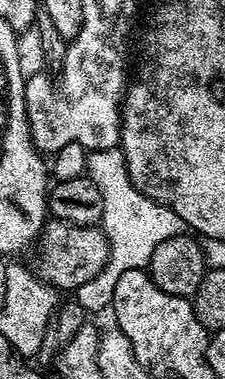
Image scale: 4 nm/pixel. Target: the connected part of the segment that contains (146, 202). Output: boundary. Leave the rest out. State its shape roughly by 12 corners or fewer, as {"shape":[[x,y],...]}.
{"shape":[[120,146],[88,152],[103,193],[107,265],[75,292],[86,313],[112,308],[115,281],[186,230],[129,180]]}

